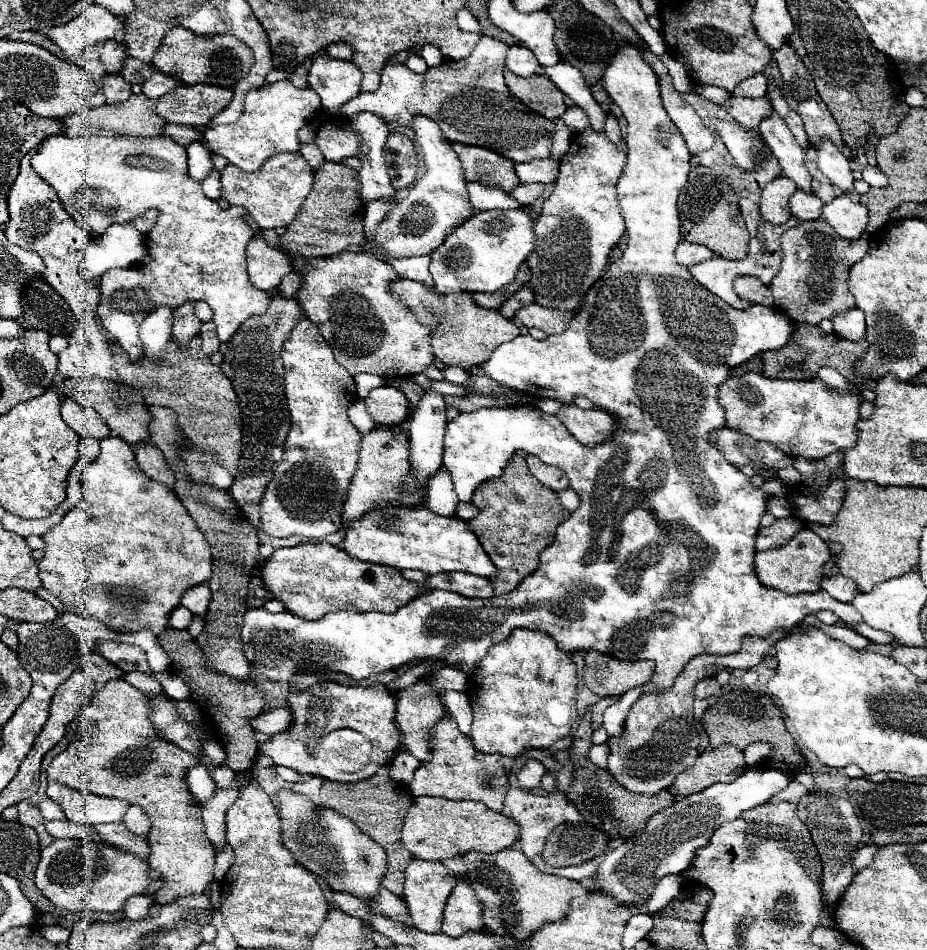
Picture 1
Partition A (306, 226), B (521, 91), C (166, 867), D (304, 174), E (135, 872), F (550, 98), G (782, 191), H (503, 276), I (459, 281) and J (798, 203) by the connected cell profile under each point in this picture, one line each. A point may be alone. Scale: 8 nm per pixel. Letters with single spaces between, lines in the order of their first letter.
A
B F
C
D
E
G
H I
J

